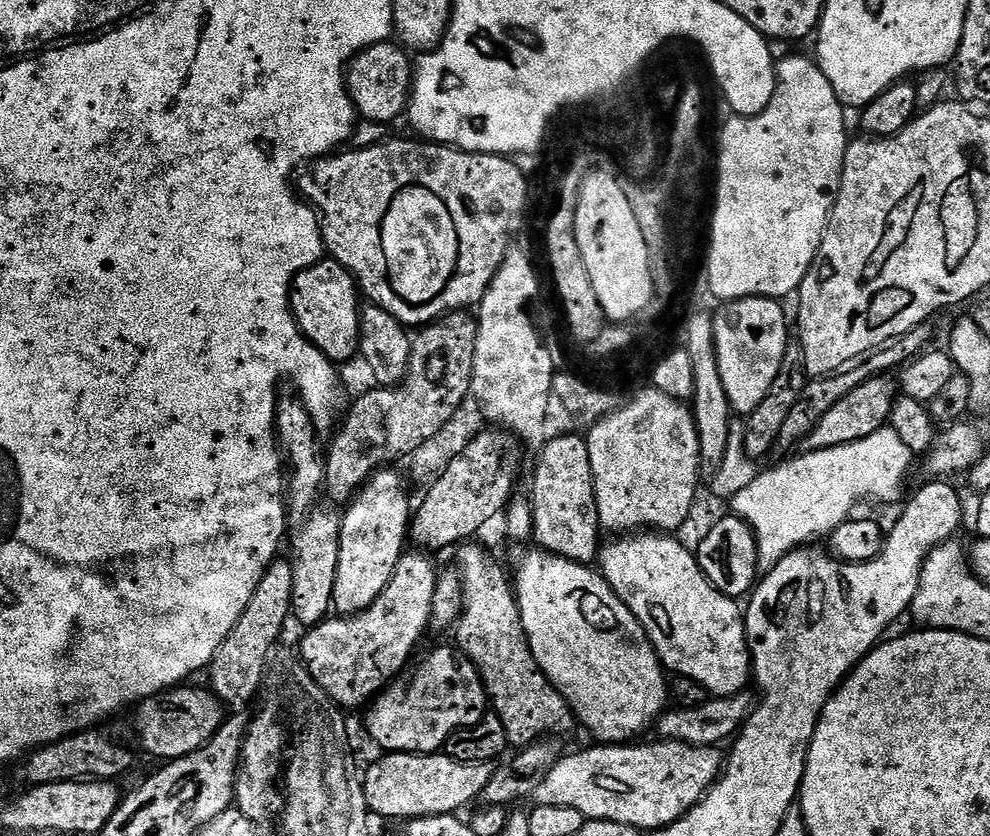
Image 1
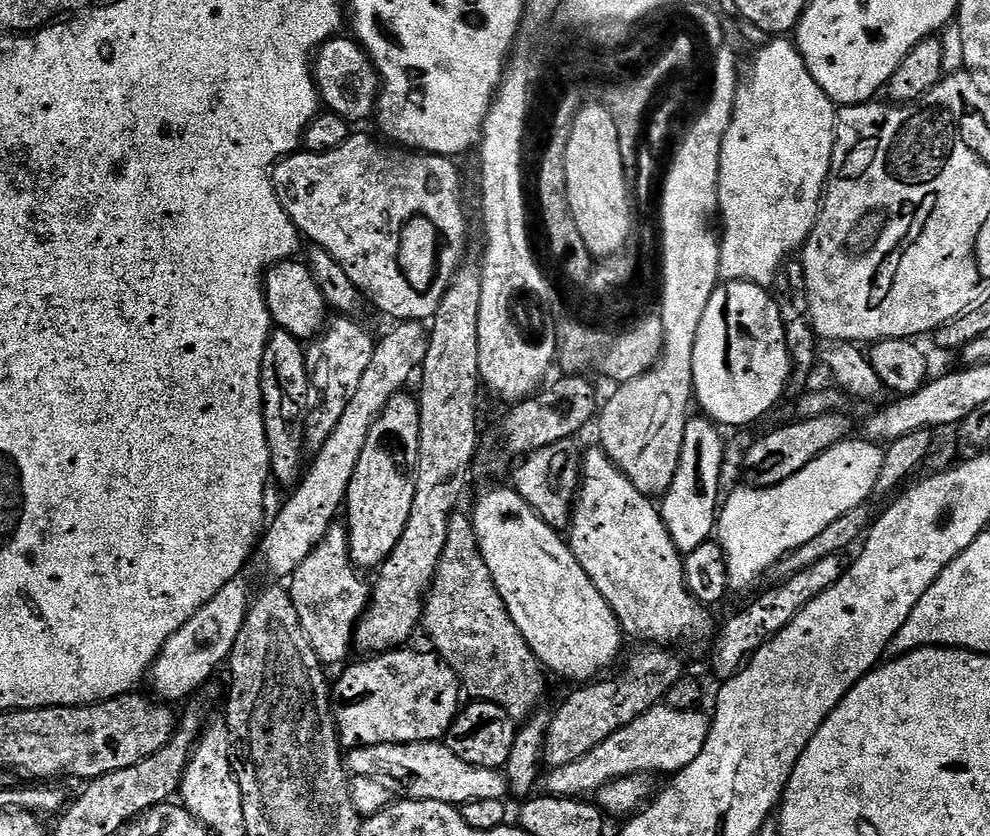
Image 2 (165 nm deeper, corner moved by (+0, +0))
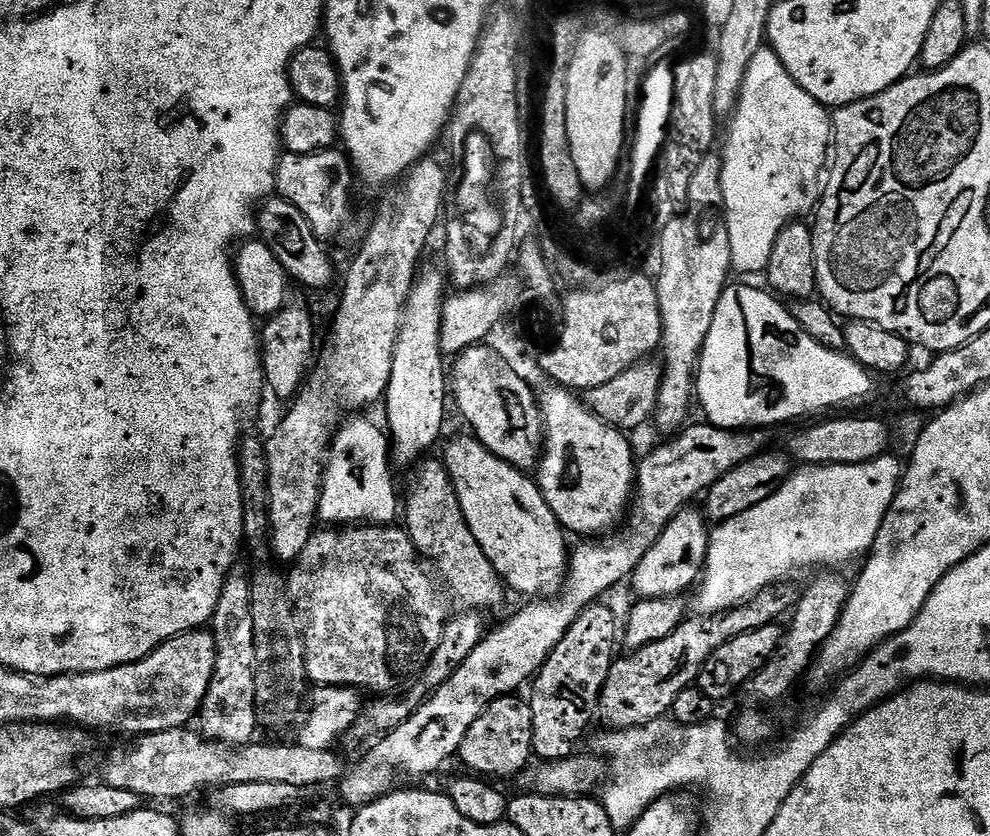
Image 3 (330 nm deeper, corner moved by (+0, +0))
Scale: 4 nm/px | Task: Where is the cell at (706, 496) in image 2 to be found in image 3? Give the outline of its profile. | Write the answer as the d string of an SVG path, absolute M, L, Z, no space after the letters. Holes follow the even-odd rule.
M689 506L678 513L662 530L658 542L650 546L646 558L638 562L632 571L630 585L637 597L645 600L661 600L667 596L679 596L687 593L687 588L701 579L704 563L708 561L708 542L710 539L710 524L703 511Z

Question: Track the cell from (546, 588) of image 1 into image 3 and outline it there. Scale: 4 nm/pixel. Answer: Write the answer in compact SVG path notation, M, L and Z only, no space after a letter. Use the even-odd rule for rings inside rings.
M471 434L465 436L456 436L448 444L448 449L442 453L444 465L448 468L448 473L452 479L454 490L458 494L458 502L462 506L462 514L466 514L466 522L470 526L470 530L474 534L474 538L478 538L478 546L482 546L482 550L486 550L486 558L490 558L490 562L494 566L494 570L499 574L501 580L509 589L512 588L516 592L521 592L522 595L528 596L524 598L550 598L554 596L564 585L564 578L568 570L569 549L564 549L564 539L566 533L561 528L558 518L554 518L554 514L550 510L550 506L546 502L546 498L540 492L540 485L529 473L521 472L512 464L507 464L502 458L498 458L490 450L486 450L486 446L482 446L479 440Z

